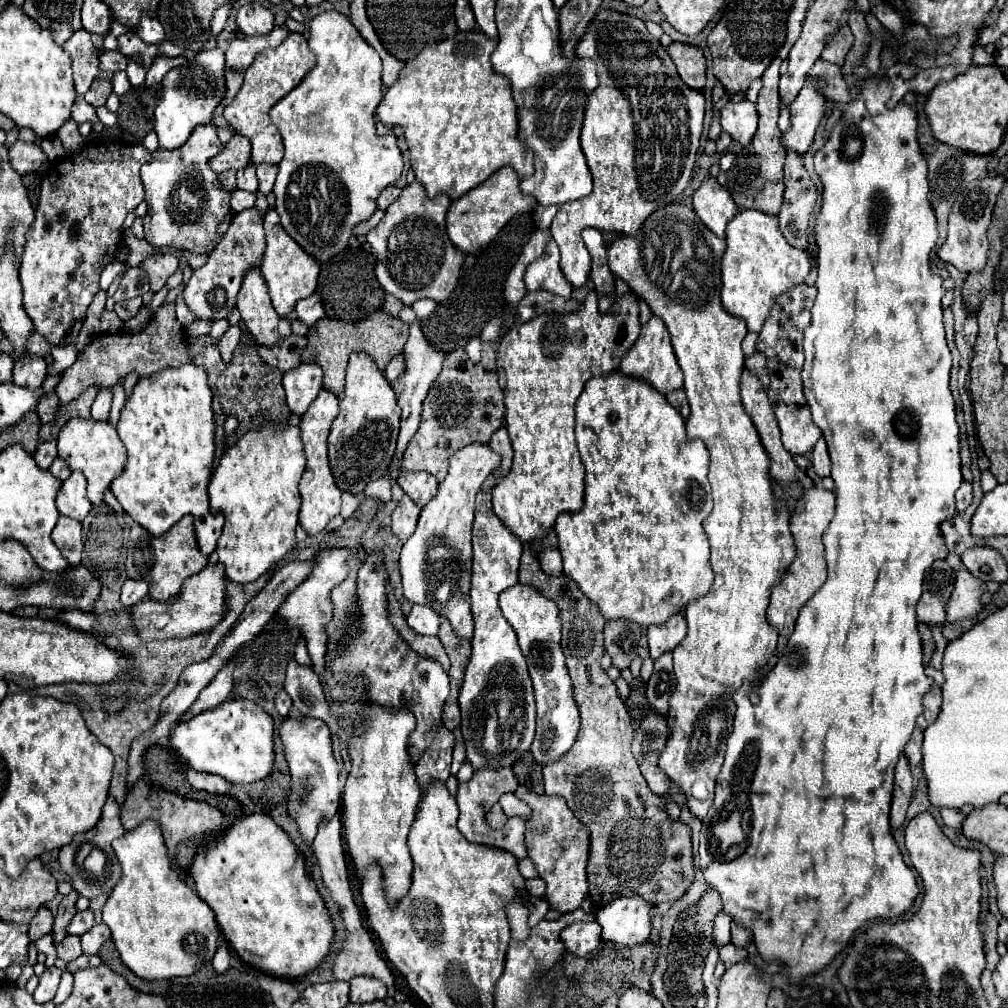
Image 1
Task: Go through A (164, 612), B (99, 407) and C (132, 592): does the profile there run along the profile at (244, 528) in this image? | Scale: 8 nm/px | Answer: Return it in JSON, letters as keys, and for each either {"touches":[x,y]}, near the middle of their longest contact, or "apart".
{"A":{"touches":[224,569]},"B":"apart","C":"apart"}

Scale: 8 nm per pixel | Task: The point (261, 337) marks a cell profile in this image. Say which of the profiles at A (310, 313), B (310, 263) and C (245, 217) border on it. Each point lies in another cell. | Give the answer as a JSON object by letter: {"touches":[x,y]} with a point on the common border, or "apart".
{"A":"apart","B":{"touches":[268,293]},"C":{"touches":[241,285]}}

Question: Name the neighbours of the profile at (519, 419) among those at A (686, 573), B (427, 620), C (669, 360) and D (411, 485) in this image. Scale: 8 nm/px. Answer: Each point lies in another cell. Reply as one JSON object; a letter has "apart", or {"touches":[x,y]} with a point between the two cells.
{"A":{"touches":[577,446]},"B":"apart","C":{"touches":[631,347]},"D":"apart"}

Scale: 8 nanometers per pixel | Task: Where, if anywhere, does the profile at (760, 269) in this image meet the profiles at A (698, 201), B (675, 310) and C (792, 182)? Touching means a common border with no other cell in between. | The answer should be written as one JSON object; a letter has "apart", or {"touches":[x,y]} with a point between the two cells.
{"A":{"touches":[728,222]},"B":{"touches":[720,291]},"C":{"touches":[785,237]}}

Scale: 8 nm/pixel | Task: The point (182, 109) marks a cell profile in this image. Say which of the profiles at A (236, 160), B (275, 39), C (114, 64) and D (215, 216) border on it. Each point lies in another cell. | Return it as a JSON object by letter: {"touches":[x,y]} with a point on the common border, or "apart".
{"A":"apart","B":{"touches":[224,62]},"C":"apart","D":{"touches":[186,140]}}

